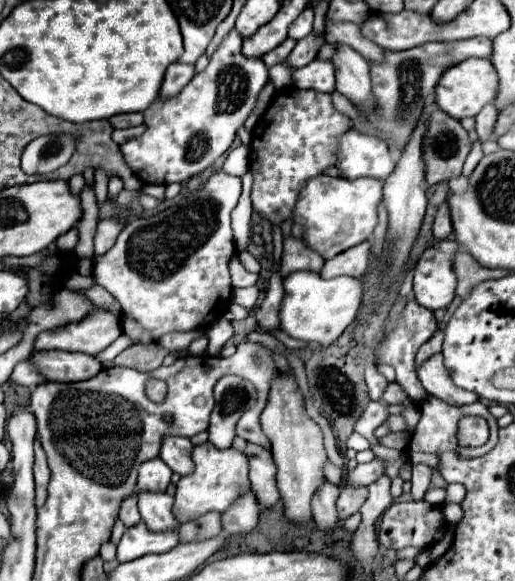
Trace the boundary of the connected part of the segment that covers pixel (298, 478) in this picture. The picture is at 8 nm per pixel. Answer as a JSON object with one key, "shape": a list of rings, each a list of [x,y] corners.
{"shape":[[[279,375],[273,379],[269,403],[261,413],[261,425],[271,441],[271,453],[277,465],[277,487],[285,505],[285,515],[299,525],[307,525],[311,523],[311,497],[323,483],[323,463],[327,453],[323,447],[323,433],[307,415],[303,393],[293,375]]]}

